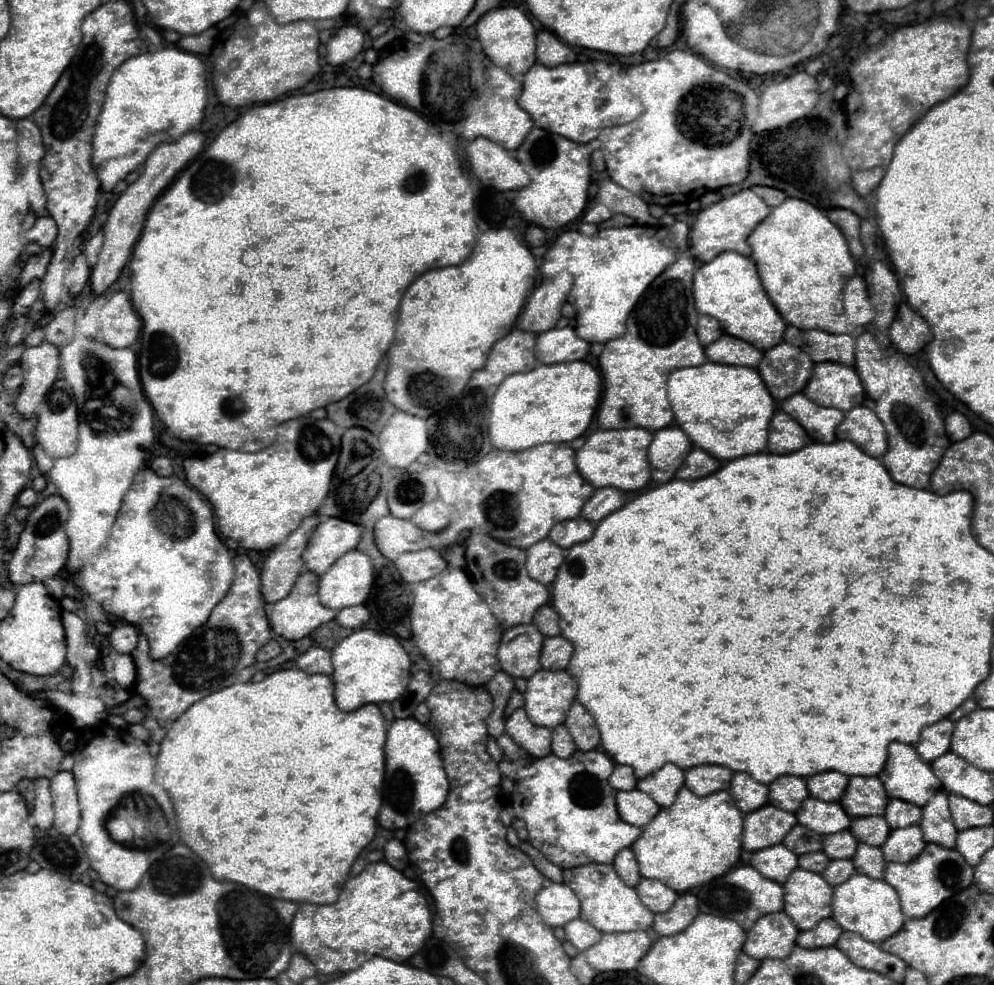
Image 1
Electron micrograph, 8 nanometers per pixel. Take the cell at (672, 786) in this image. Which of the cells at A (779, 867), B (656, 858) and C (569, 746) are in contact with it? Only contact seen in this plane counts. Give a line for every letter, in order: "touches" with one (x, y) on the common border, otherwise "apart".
A: apart
B: touches (675, 798)
C: apart

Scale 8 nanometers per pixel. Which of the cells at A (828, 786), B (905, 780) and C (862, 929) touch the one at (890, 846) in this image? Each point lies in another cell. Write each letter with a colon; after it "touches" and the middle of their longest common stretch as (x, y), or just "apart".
A: apart
B: apart
C: apart

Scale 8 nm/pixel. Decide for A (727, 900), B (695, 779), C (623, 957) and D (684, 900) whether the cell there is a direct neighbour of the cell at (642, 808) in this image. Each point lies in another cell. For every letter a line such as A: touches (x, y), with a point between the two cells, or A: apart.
A: apart
B: apart
C: apart
D: apart

